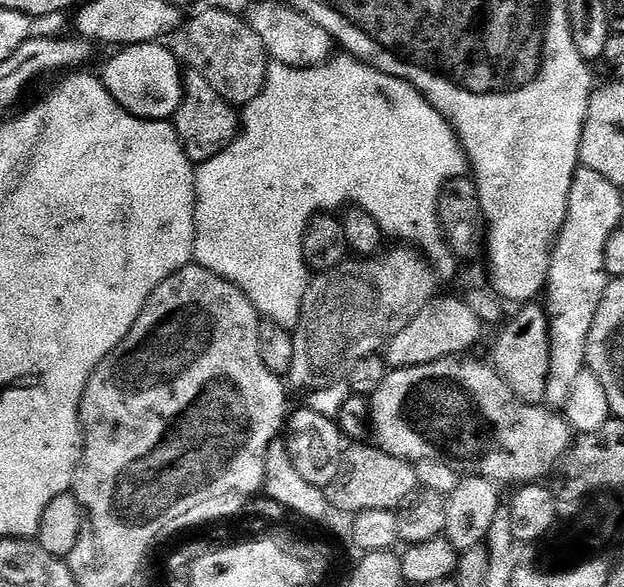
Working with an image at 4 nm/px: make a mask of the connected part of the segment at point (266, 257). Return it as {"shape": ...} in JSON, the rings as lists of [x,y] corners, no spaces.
{"shape":[[[347,53],[338,55],[311,67],[291,67],[285,63],[269,62],[266,85],[262,93],[258,93],[258,97],[254,97],[254,101],[250,101],[243,108],[242,126],[236,138],[223,151],[219,151],[211,159],[203,160],[196,173],[195,262],[210,273],[242,289],[267,322],[277,323],[287,329],[295,328],[299,323],[300,313],[304,309],[304,294],[308,292],[310,272],[304,264],[304,235],[308,231],[308,224],[321,213],[339,212],[339,207],[344,207],[347,203],[357,203],[360,206],[357,208],[363,214],[372,215],[385,236],[392,238],[393,235],[396,239],[405,239],[408,242],[405,244],[419,249],[441,280],[450,278],[458,266],[458,260],[440,229],[440,197],[444,193],[444,188],[449,181],[461,178],[470,167],[469,158],[456,128],[452,126],[444,112],[434,106],[411,83],[407,83],[404,79],[395,79],[385,71],[378,71],[354,55]]]}

